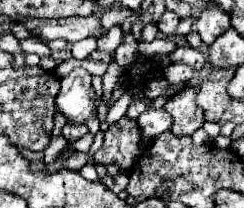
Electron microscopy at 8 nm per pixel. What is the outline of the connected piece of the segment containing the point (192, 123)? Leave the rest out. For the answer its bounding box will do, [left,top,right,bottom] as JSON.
[164,87,204,137]

